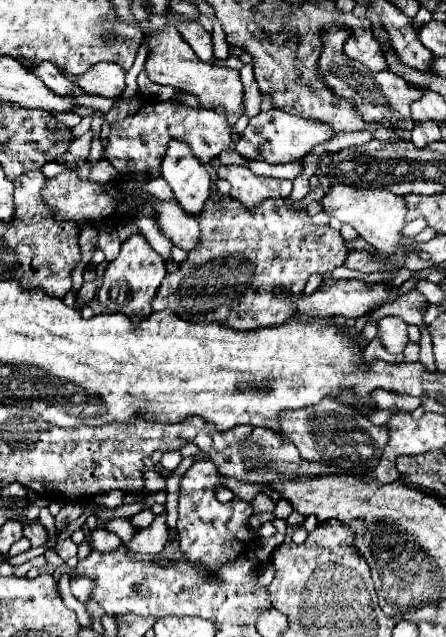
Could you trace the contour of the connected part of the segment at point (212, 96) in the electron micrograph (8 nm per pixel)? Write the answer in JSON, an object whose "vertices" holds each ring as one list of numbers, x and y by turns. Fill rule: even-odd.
{"vertices":[[167,24,163,30,153,30,149,34,143,32,143,44,149,50,147,60,145,60,145,72,147,72,151,82,169,84,177,90,189,92,189,94,197,96,205,108,223,106,227,112,241,116,241,112,243,112,243,108,241,108,243,86,239,80,239,70,217,68,217,66,201,62,173,24,171,26]]}

